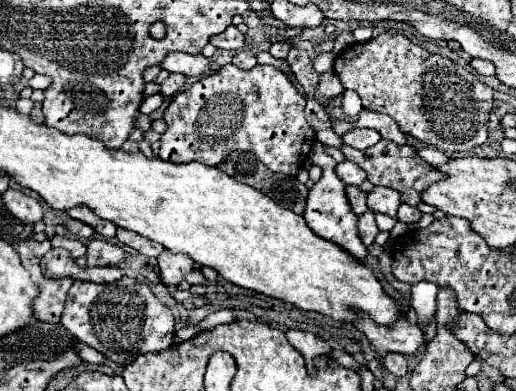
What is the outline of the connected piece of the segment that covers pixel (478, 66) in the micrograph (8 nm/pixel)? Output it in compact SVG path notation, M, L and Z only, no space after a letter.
M473 59L471 61L471 67L479 73L479 75L495 75L495 67L491 61L485 61L485 59Z

